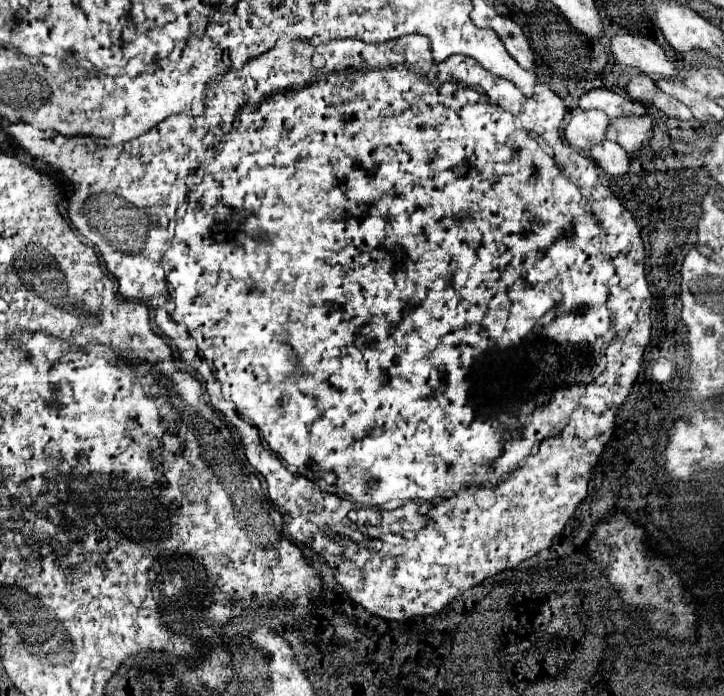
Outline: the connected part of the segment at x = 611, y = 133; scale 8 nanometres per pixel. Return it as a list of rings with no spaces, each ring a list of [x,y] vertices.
[[[624,115],[620,119],[610,119],[606,135],[606,139],[616,141],[628,153],[636,153],[650,141],[650,137],[652,137],[652,117],[648,115],[644,117]]]

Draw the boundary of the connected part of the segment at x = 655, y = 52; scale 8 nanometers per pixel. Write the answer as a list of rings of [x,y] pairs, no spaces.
[[[618,31],[610,39],[610,51],[620,63],[638,67],[646,75],[660,75],[664,79],[676,77],[678,69],[666,59],[664,49],[654,39],[626,31]]]

